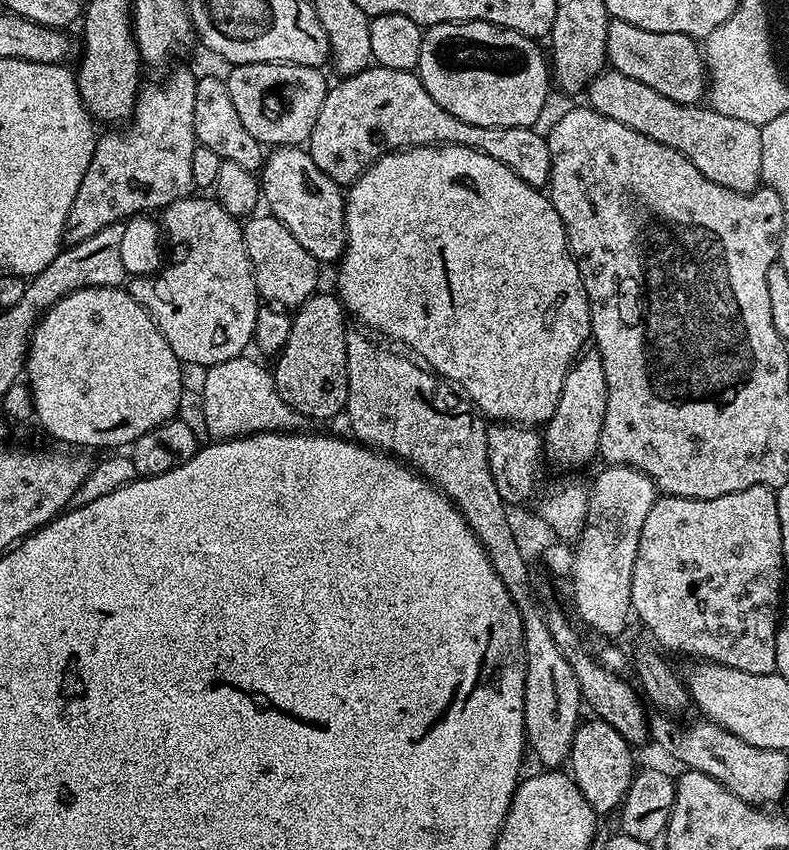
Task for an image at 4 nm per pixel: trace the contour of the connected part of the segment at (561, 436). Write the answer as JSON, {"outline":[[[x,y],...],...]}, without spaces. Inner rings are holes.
{"outline":[[[585,350],[576,357],[566,374],[566,382],[562,382],[562,398],[558,398],[558,406],[554,414],[548,419],[542,432],[544,441],[544,456],[552,459],[560,468],[580,468],[593,459],[597,459],[602,438],[602,426],[606,422],[606,369],[602,366],[602,358],[595,350]]]}

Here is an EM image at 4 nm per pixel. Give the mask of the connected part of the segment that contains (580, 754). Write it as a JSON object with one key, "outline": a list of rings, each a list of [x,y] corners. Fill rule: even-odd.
{"outline":[[[588,718],[581,723],[574,734],[572,754],[570,757],[570,775],[575,780],[578,790],[582,790],[582,798],[590,802],[590,806],[598,814],[615,813],[624,803],[624,795],[632,784],[634,767],[632,768],[633,745],[628,743],[614,726],[605,720]]]}

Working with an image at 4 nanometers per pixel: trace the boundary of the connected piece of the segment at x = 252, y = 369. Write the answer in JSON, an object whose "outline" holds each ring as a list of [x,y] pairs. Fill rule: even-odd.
{"outline":[[[248,354],[218,362],[207,369],[204,376],[204,393],[200,396],[200,408],[204,411],[204,428],[213,441],[238,440],[255,432],[304,430],[309,427],[308,417],[298,414],[278,394],[276,383],[269,369],[264,369]]]}

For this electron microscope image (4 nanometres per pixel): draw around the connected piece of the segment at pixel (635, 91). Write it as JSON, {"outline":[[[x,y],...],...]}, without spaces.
{"outline":[[[605,70],[592,79],[586,89],[587,103],[598,114],[606,118],[614,118],[614,122],[622,122],[622,126],[630,126],[630,130],[638,130],[638,134],[646,134],[654,142],[662,142],[662,146],[670,146],[678,150],[710,182],[718,182],[718,186],[726,186],[735,192],[754,192],[761,183],[762,177],[762,138],[761,125],[742,122],[739,118],[726,118],[726,114],[718,114],[711,106],[697,106],[695,104],[679,104],[666,94],[658,94],[650,86],[642,86],[642,82],[634,82],[634,78],[626,78],[626,74],[615,70]]]}

